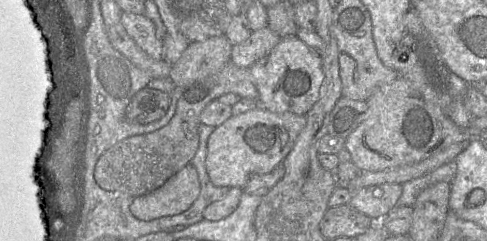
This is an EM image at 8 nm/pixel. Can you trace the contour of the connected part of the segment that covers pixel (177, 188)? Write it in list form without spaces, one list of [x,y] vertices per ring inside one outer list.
[[[193,168],[183,172],[162,192],[156,191],[133,201],[133,216],[142,222],[180,219],[196,206],[200,196],[200,182]]]

